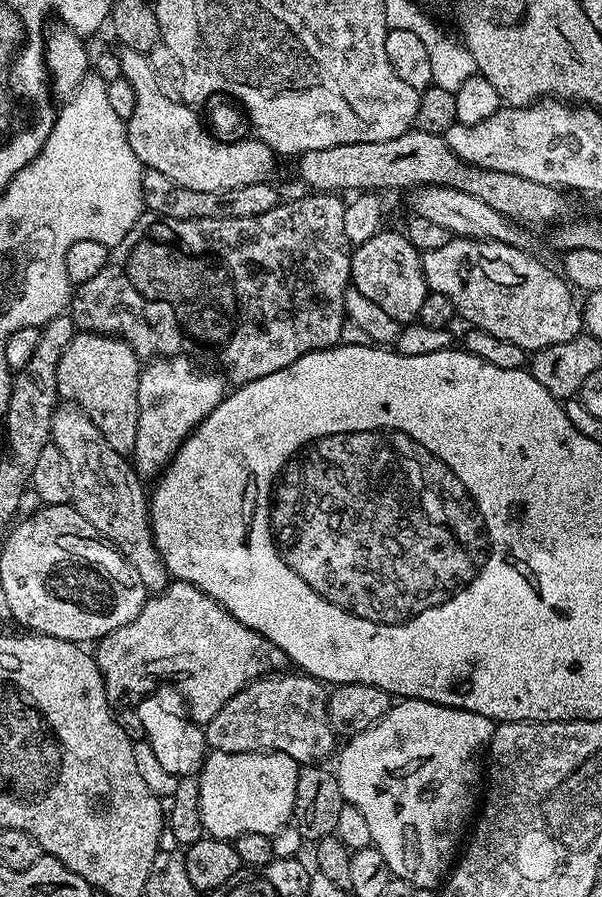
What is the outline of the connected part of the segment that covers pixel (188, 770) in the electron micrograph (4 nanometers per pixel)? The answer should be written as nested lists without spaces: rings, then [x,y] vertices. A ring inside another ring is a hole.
[[[157,691],[139,701],[136,708],[136,720],[140,723],[143,739],[154,749],[154,755],[159,759],[165,770],[175,776],[190,776],[199,769],[206,755],[204,728],[193,722],[186,711],[186,705],[175,691]]]

